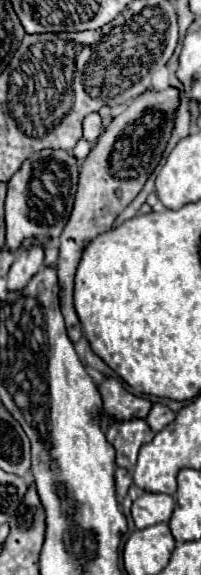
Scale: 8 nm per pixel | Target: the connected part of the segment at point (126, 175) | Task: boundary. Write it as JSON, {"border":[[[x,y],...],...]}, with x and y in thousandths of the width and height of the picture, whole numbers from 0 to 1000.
{"border":[[[836,150],[806,160],[736,157],[667,170],[647,184],[557,205],[557,212],[507,226],[488,243],[468,247],[448,268],[398,285],[398,313],[368,365],[308,400],[299,410],[299,449],[279,459],[289,494],[299,494],[299,532],[328,553],[328,574],[358,595],[378,595],[408,581],[398,557],[368,539],[368,477],[398,456],[398,445],[438,421],[488,407],[557,397],[577,376],[687,341],[736,306],[786,289],[806,264],[856,237],[876,191],[896,184],[896,157]]]}

